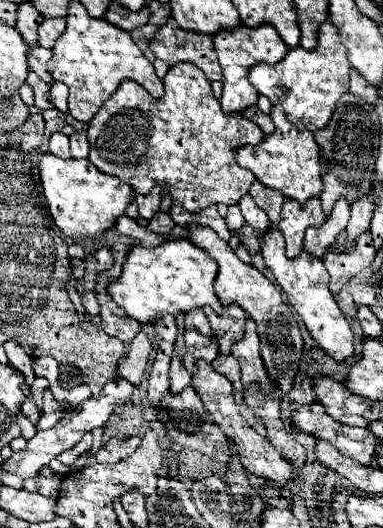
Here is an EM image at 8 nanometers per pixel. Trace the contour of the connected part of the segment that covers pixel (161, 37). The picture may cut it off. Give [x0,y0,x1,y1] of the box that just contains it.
[149,17,223,81]

